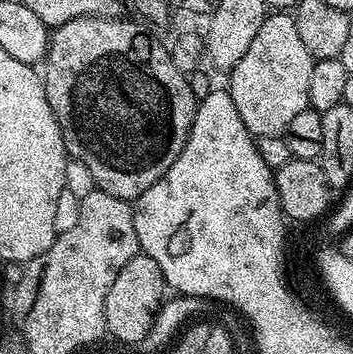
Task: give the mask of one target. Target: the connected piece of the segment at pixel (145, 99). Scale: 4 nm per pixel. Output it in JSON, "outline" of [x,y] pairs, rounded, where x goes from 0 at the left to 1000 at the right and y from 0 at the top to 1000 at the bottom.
{"outline":[[[343,45],[215,51],[159,76],[139,110],[139,201],[125,201],[122,229],[144,316],[156,316],[178,384],[187,438],[241,469],[272,534],[314,554],[385,565],[467,494],[473,475],[496,463],[507,429],[518,429],[564,277],[547,268],[530,209],[496,192],[453,105],[431,107],[397,73],[397,59],[351,62],[348,54]]]}

